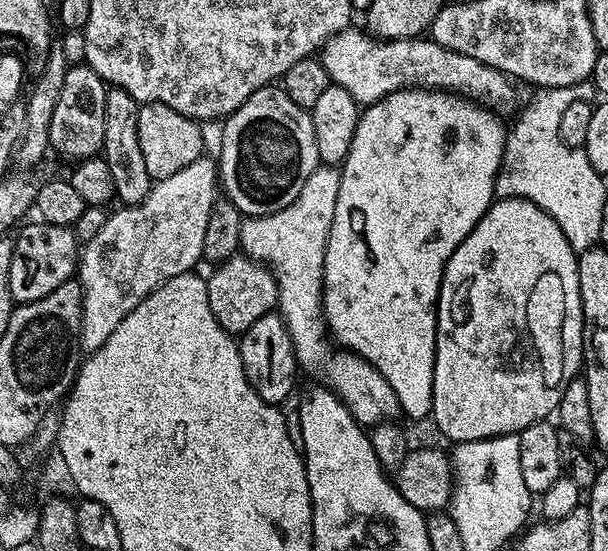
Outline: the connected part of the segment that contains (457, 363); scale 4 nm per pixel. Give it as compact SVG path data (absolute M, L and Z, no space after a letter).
M503 196L494 203L476 222L472 234L456 246L452 258L448 258L448 266L442 275L442 289L438 295L438 329L436 330L436 354L434 355L434 377L432 378L432 421L450 439L450 442L472 442L488 440L492 436L513 436L523 432L541 420L550 420L560 406L560 398L564 398L564 390L568 382L572 382L584 364L582 355L582 299L580 298L580 278L578 277L579 253L564 238L564 230L556 226L556 218L552 218L536 202L526 200L522 196Z

